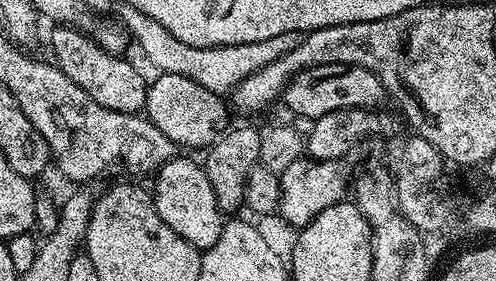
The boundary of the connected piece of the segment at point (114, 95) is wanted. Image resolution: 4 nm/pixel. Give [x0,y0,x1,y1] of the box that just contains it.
[51,26,148,114]

